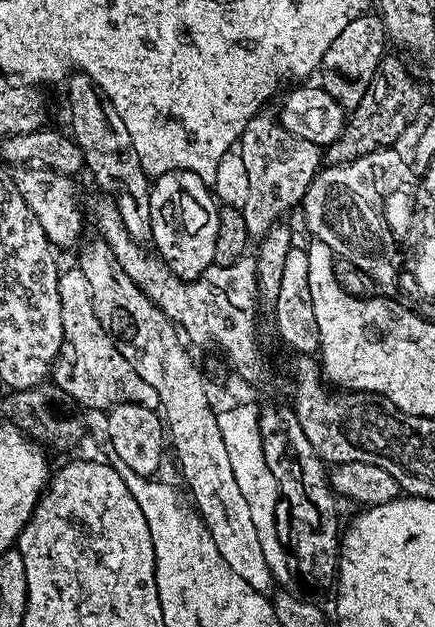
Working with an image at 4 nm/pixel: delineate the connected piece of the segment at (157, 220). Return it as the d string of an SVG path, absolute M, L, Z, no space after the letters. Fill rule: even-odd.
M189 171L155 176L151 184L150 225L155 254L178 278L191 281L214 264L214 240L218 237L218 200L205 180Z

